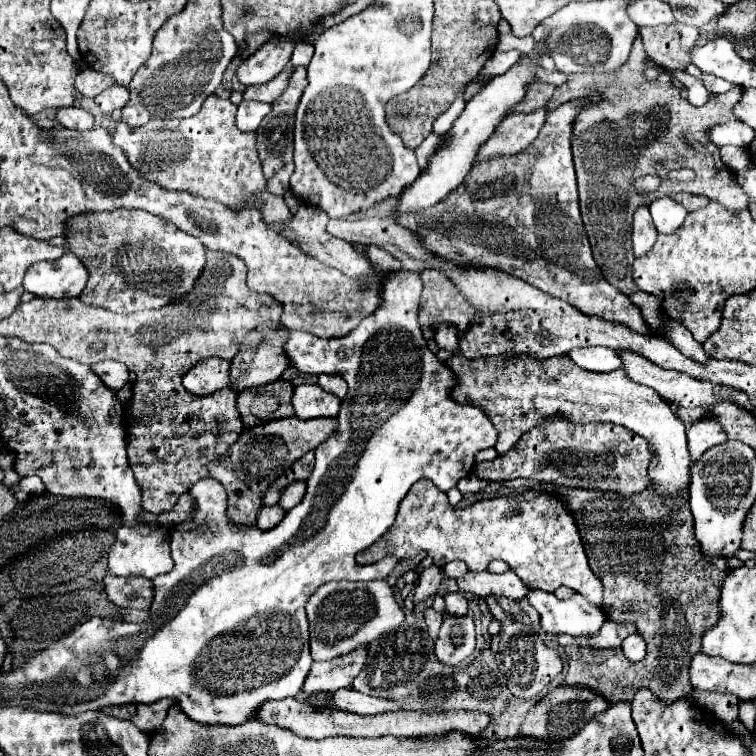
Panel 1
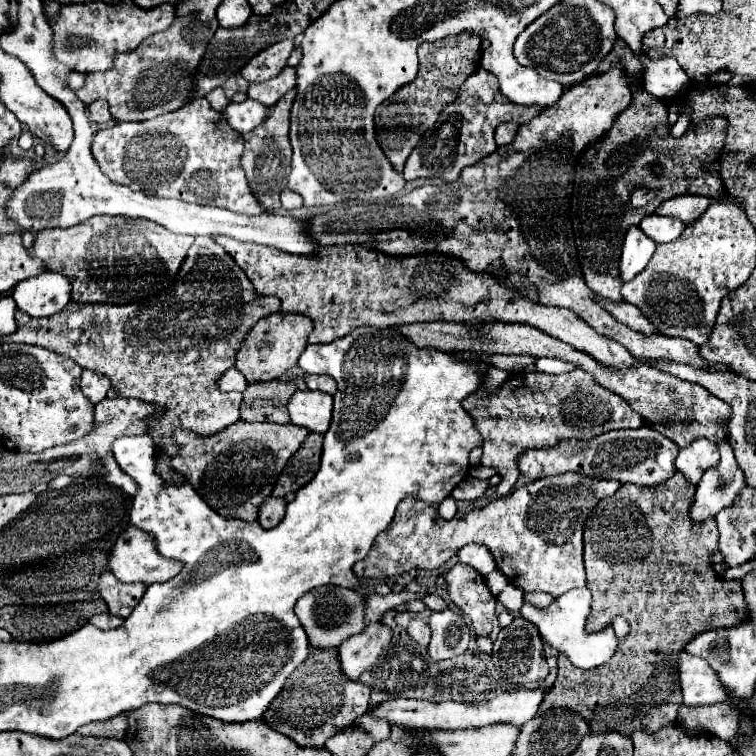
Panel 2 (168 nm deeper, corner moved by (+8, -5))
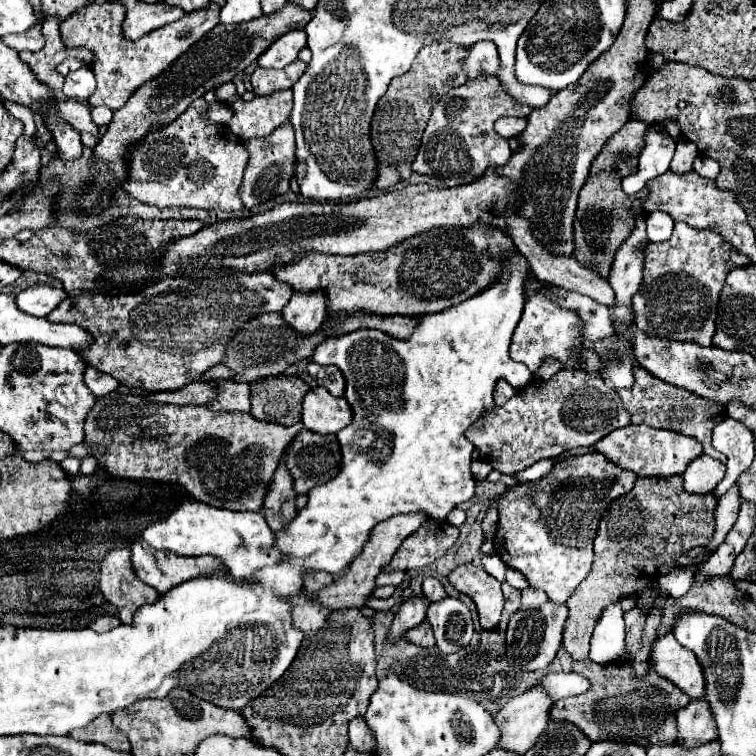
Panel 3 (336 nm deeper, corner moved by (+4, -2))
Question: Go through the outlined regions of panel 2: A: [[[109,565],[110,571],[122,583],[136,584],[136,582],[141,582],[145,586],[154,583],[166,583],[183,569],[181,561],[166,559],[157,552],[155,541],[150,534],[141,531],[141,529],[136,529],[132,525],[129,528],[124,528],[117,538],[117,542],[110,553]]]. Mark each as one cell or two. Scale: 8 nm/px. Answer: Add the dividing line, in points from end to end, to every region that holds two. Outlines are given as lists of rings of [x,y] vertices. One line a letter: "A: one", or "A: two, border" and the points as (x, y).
A: one

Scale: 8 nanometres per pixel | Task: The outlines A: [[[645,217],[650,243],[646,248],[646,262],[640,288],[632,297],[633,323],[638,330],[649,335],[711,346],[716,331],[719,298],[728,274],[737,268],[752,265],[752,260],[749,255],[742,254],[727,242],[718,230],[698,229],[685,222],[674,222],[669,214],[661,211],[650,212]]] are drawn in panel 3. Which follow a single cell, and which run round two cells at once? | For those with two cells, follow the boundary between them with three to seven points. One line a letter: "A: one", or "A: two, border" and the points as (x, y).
A: two, border (674, 222), (669, 237), (663, 241), (650, 243)

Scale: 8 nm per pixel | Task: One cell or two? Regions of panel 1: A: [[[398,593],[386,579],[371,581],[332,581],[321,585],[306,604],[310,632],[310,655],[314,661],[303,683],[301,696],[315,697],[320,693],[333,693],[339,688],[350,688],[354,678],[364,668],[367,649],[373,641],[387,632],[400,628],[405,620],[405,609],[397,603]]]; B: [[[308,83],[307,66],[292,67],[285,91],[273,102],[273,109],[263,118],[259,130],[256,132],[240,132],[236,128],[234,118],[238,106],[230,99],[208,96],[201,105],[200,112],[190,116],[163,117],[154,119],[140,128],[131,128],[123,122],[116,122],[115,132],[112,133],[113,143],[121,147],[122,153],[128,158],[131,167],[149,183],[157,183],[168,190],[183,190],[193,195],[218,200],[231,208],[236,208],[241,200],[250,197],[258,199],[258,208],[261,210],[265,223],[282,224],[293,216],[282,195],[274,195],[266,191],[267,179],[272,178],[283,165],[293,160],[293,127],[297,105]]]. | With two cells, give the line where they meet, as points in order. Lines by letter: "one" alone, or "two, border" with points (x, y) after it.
A: two, border (365, 647), (359, 646), (332, 659), (314, 661)
B: two, border (256, 132), (256, 148), (261, 162), (262, 173), (266, 179)

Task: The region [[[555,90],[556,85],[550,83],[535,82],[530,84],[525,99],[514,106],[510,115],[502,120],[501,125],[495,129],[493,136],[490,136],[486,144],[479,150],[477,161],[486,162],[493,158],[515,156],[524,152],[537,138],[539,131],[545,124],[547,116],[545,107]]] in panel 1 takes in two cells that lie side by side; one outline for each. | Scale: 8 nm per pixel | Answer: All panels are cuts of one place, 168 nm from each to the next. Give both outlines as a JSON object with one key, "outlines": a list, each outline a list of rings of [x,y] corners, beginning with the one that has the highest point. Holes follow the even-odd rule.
{"outlines":[[[[535,82],[530,84],[525,99],[516,104],[510,113],[528,113],[533,112],[533,110],[545,108],[555,90],[556,85],[550,83]]],[[[545,108],[528,113],[510,113],[479,150],[477,161],[486,162],[493,158],[515,156],[524,152],[537,138],[545,124],[546,116]]]]}

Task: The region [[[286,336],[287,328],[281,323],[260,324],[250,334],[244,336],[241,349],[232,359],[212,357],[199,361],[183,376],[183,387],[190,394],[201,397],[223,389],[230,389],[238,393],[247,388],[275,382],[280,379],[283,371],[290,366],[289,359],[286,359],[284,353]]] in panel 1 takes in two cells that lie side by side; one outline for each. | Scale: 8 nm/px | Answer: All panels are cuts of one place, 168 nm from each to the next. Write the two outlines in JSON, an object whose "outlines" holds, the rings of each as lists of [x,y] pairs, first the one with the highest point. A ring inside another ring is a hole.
{"outlines":[[[[270,322],[260,324],[250,334],[246,334],[241,349],[230,359],[230,390],[238,393],[279,380],[283,371],[290,366],[284,353],[286,336],[287,328],[283,324]]],[[[204,358],[183,376],[183,387],[199,397],[230,389],[230,366],[230,359]]]]}

